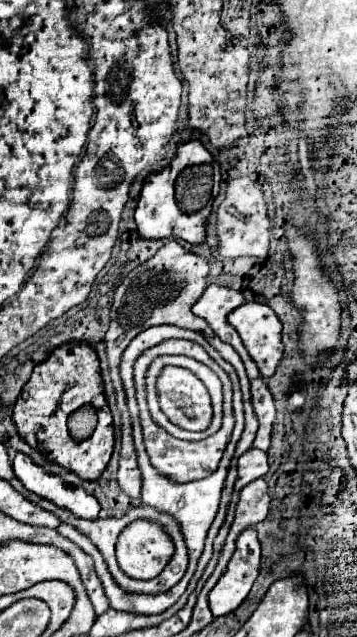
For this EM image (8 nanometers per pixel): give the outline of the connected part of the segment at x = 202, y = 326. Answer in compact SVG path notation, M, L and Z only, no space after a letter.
M169 240L153 258L149 258L147 262L143 262L141 266L137 266L135 270L131 270L121 286L115 290L115 300L113 300L113 308L111 308L111 326L105 334L105 354L107 354L107 362L109 362L109 370L111 370L111 380L113 380L113 386L115 386L115 396L117 396L117 408L121 412L121 422L123 422L123 428L121 428L121 454L119 454L119 470L117 470L117 482L119 482L119 488L129 496L129 498L139 498L139 468L137 468L137 456L135 456L135 448L133 448L133 438L131 438L131 420L129 420L129 412L127 412L127 406L125 406L125 392L123 392L123 384L121 384L121 378L119 378L119 358L123 354L123 350L127 348L127 344L139 334L143 332L145 328L149 326L157 326L157 324L173 324L173 326L181 326L181 328L187 328L187 330L197 330L201 332L207 342L223 356L223 358L229 358L229 362L233 364L233 368L237 370L237 376L241 380L241 392L243 392L243 406L245 406L245 430L241 434L241 440L237 442L237 450L235 450L235 456L231 460L231 466L229 466L229 472L227 472L227 480L225 480L225 492L221 496L221 508L217 512L217 520L213 522L213 526L209 528L209 536L205 540L205 550L201 554L201 560L197 562L197 570L193 574L193 580L189 582L189 588L185 590L185 596L189 596L199 580L199 576L203 574L203 568L207 566L209 558L211 558L211 544L213 544L213 538L219 530L219 526L223 524L225 520L225 512L227 512L227 504L231 500L231 492L233 492L233 482L237 478L237 460L243 452L247 452L251 446L253 446L253 440L255 440L255 434L257 434L257 418L255 418L255 412L253 412L253 406L251 406L251 394L249 394L249 378L245 374L245 368L243 368L243 362L239 358L239 354L225 342L221 342L213 330L209 328L209 324L203 320L203 318L197 318L193 312L191 312L191 306L197 302L197 296L203 294L205 290L205 276L209 274L209 266L203 258L187 252L179 242L175 240Z

